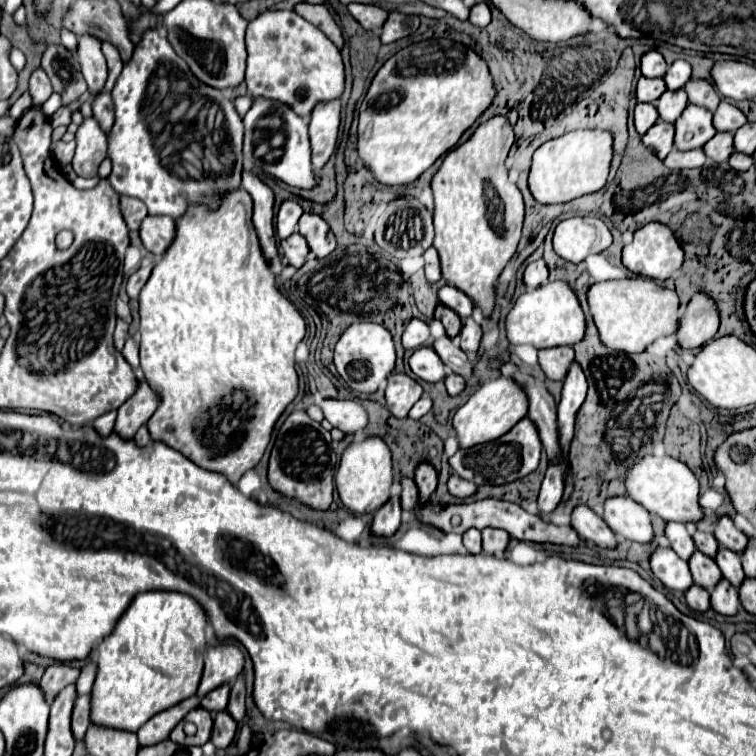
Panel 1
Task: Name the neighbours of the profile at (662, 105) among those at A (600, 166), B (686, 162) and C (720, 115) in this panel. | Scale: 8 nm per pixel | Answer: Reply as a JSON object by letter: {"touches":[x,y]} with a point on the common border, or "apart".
{"A":"apart","B":"apart","C":"apart"}

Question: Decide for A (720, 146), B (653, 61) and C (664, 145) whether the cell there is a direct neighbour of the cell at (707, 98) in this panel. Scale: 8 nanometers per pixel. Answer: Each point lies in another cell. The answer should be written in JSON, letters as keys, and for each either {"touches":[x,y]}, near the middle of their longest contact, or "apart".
{"A":"apart","B":"apart","C":"apart"}

